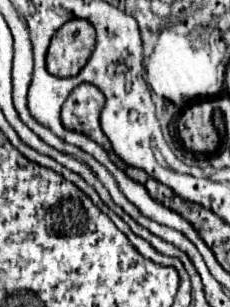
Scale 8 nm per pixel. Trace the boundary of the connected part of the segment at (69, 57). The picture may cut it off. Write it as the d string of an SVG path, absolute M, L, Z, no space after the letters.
M88 20L66 22L52 38L46 68L52 76L76 76L88 62L96 44L94 26Z

